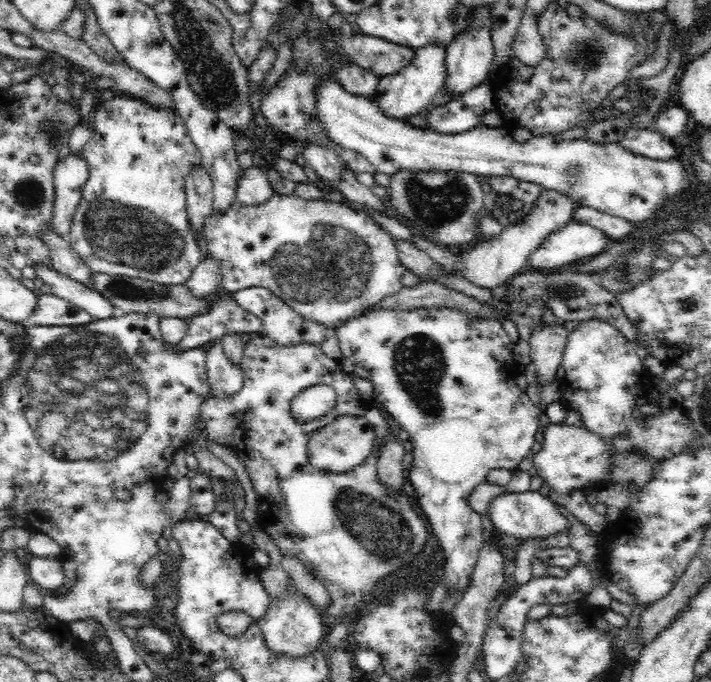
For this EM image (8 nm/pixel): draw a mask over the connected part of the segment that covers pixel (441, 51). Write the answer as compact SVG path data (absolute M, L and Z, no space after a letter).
M428 45L413 50L414 56L401 71L389 77L380 77L373 101L388 118L403 121L405 116L416 116L421 113L418 108L429 106L440 88L445 86L447 46Z

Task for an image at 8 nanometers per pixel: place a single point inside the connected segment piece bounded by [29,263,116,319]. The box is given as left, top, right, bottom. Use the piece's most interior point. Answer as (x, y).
(55, 283)

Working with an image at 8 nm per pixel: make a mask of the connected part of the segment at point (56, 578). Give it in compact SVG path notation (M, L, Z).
M31 558L27 566L30 580L41 592L54 594L64 586L66 575L62 568L62 559Z

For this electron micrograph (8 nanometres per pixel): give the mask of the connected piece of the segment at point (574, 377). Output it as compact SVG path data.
M598 318L578 321L577 327L568 333L563 350L561 367L564 369L564 381L568 382L574 390L574 396L570 400L569 408L582 414L584 427L598 436L608 436L608 434L620 434L630 430L636 430L636 416L632 414L634 408L634 396L644 392L648 387L648 372L638 358L636 343L626 338L610 322Z

